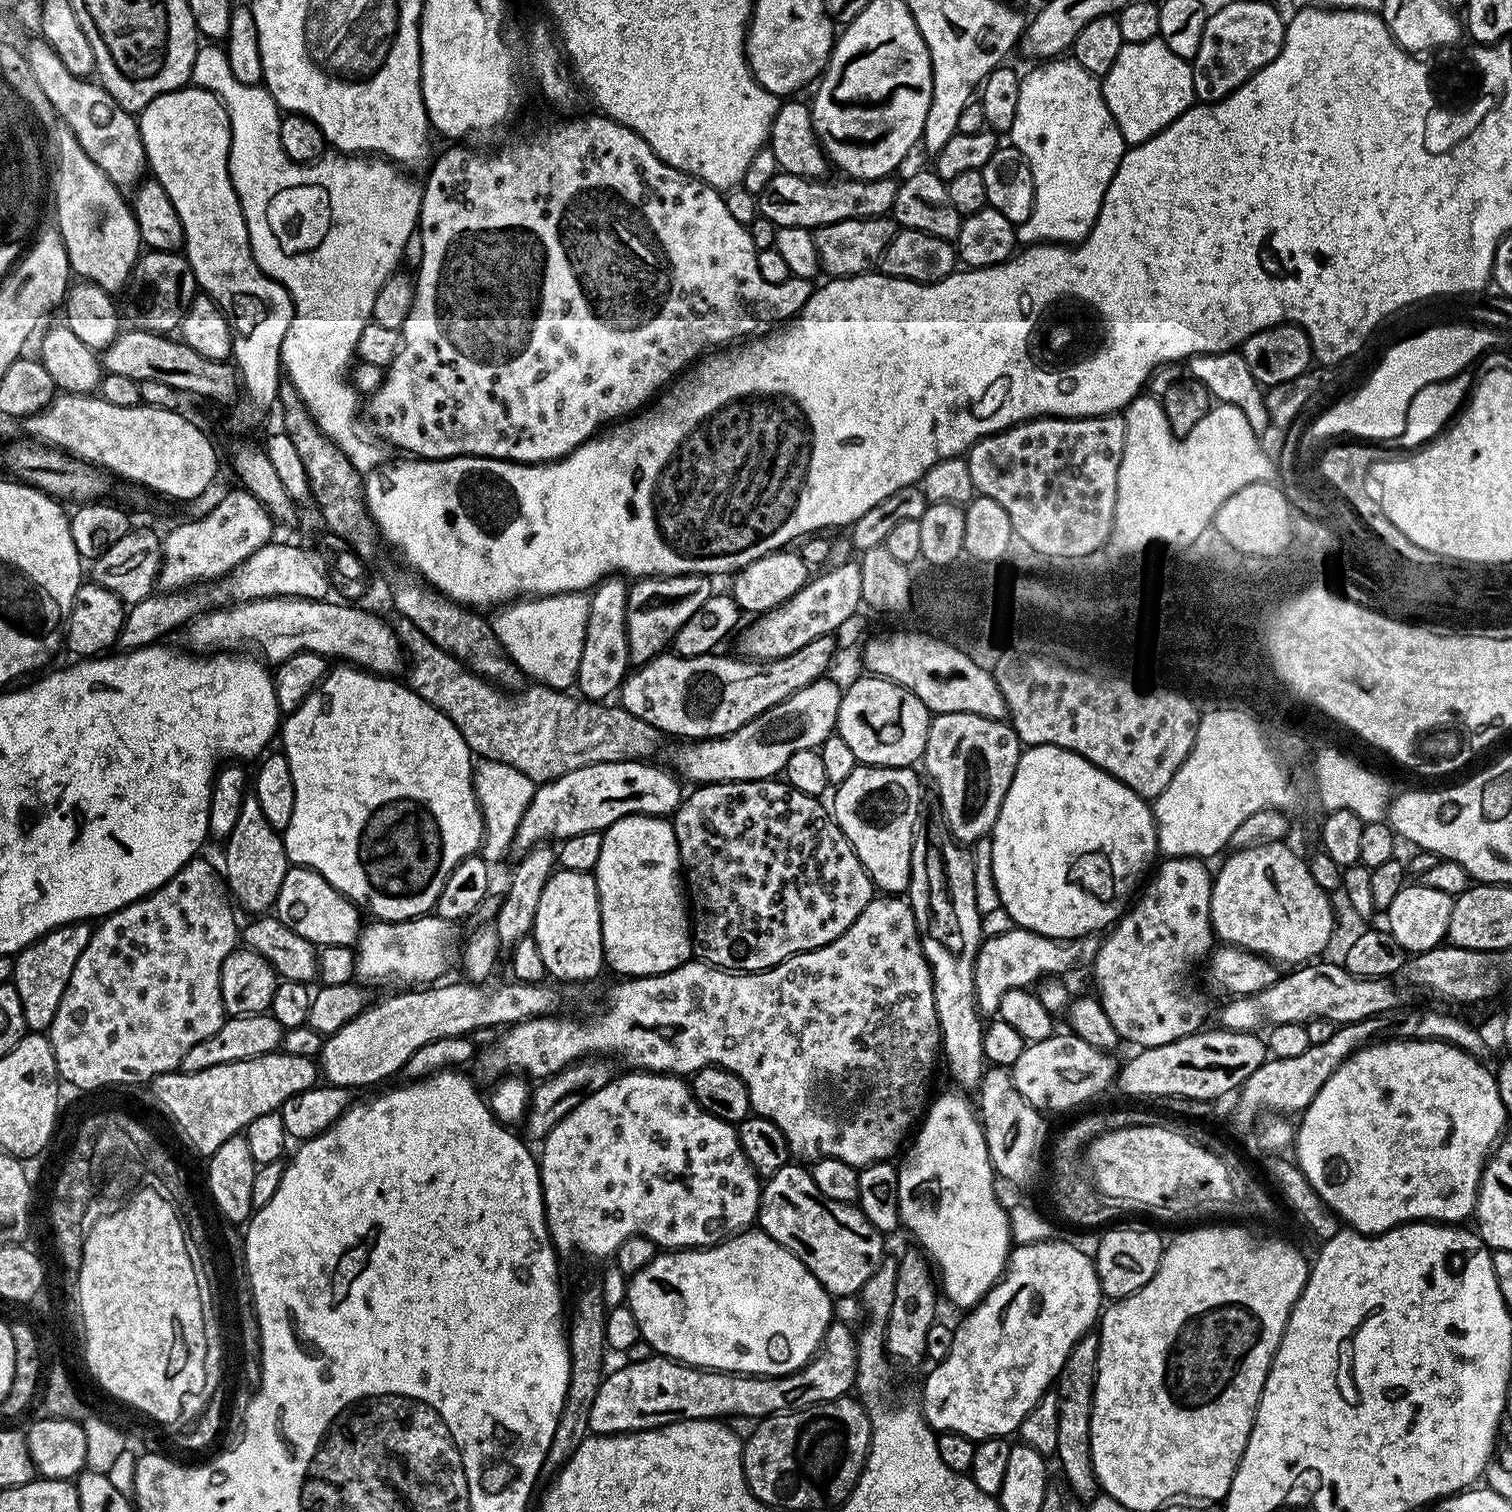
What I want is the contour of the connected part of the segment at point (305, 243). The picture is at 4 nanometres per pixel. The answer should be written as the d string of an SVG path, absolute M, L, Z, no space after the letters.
M212 42L205 45L205 48L204 45L197 47L191 83L213 92L228 111L232 131L228 173L246 218L252 253L260 269L290 294L296 311L290 330L286 330L286 338L282 338L280 362L283 375L304 400L306 410L320 428L320 433L338 445L357 472L367 474L381 463L381 445L367 435L364 437L356 425L358 393L352 386L350 365L356 356L358 338L372 320L374 298L378 298L378 290L382 290L388 277L397 271L396 263L408 239L411 236L413 239L417 231L421 185L415 184L407 171L383 158L365 158L360 154L325 154L311 164L300 164L290 159L286 150L282 150L280 141L282 109L276 105L267 88L263 83L238 82L230 70L227 51Z

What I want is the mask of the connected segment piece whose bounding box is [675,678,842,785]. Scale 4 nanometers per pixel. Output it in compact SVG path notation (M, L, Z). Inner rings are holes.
M828 679L815 680L804 689L790 694L784 701L746 722L737 732L716 739L685 743L685 748L676 756L675 771L685 781L696 780L692 782L697 785L779 777L786 762L790 762L790 754L798 754L798 750L807 748L819 749L822 741L836 732L842 688Z

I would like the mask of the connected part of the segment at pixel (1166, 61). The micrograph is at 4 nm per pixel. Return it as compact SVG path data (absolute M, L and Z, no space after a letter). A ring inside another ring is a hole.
M1159 37L1150 42L1124 43L1114 66L1102 78L1101 88L1111 116L1130 146L1160 133L1196 100L1191 63L1174 54Z

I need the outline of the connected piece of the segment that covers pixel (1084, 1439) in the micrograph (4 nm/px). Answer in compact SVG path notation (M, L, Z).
M1089 1334L1083 1336L1074 1346L1074 1350L1068 1355L1068 1361L1064 1363L1061 1370L1058 1383L1055 1385L1057 1398L1060 1401L1058 1406L1058 1442L1055 1452L1055 1459L1060 1459L1060 1468L1064 1471L1064 1478L1072 1487L1072 1492L1077 1501L1091 1502L1096 1496L1102 1492L1096 1471L1094 1470L1094 1462L1092 1461L1092 1447L1090 1446L1090 1418L1092 1417L1092 1395L1096 1389L1096 1363L1098 1362L1098 1354L1100 1353L1099 1335Z

